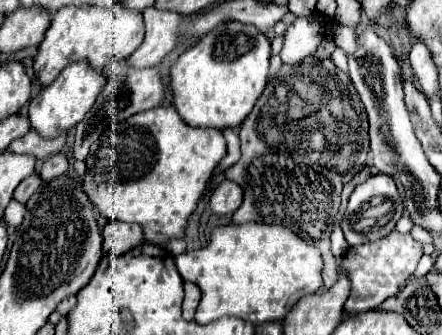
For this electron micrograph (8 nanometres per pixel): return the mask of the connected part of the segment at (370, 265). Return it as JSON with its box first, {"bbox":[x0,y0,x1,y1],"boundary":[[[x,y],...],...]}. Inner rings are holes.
{"bbox":[341,231,421,315],"boundary":[[[391,231],[387,237],[373,243],[349,247],[341,261],[341,269],[351,281],[351,293],[345,301],[345,313],[357,315],[369,309],[379,309],[379,305],[387,297],[393,297],[401,291],[405,281],[413,275],[421,255],[421,243],[417,243],[411,235],[403,235],[399,231]]]}

